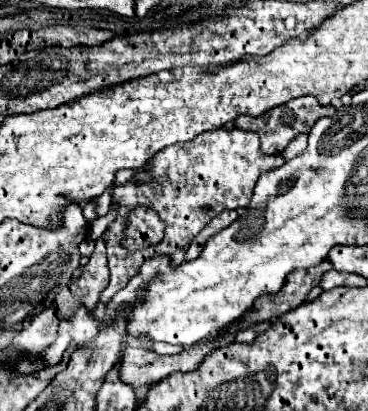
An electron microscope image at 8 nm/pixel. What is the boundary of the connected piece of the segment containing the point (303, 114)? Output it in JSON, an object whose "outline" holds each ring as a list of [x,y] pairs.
{"outline":[[[307,95],[307,97],[301,97],[301,99],[291,99],[285,105],[273,107],[271,111],[263,113],[261,117],[245,117],[245,115],[241,115],[241,117],[235,119],[235,127],[259,133],[259,137],[261,137],[261,153],[265,153],[265,155],[279,155],[289,145],[289,141],[293,141],[297,135],[309,133],[309,129],[313,127],[313,123],[317,119],[331,117],[333,113],[335,113],[335,109],[331,105],[323,107],[315,97]]]}

